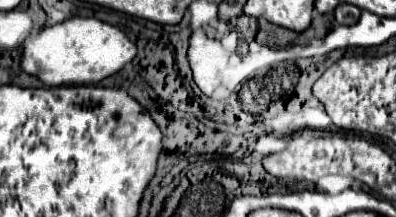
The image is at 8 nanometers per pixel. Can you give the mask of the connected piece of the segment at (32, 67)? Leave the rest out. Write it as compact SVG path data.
M70 17L62 23L44 27L40 33L36 33L34 37L30 35L24 43L22 43L22 71L36 75L44 85L48 87L56 87L56 85L94 85L98 81L102 81L104 77L114 75L116 71L120 71L126 63L132 63L132 59L136 57L138 49L136 43L132 43L118 27L104 23L100 19L94 17Z

